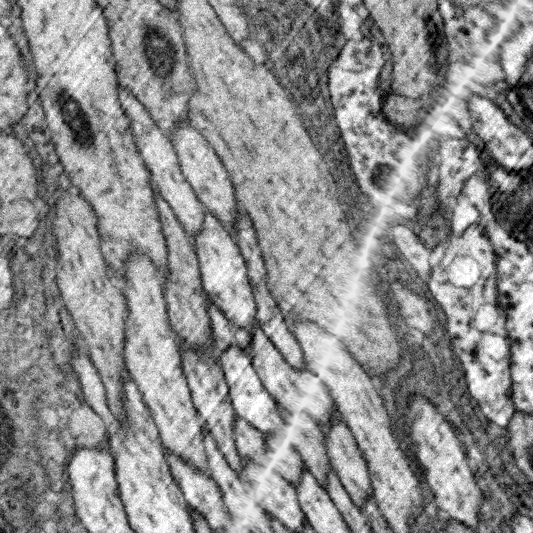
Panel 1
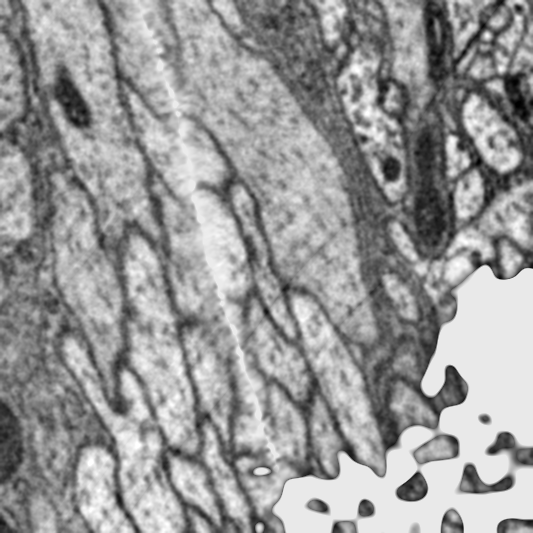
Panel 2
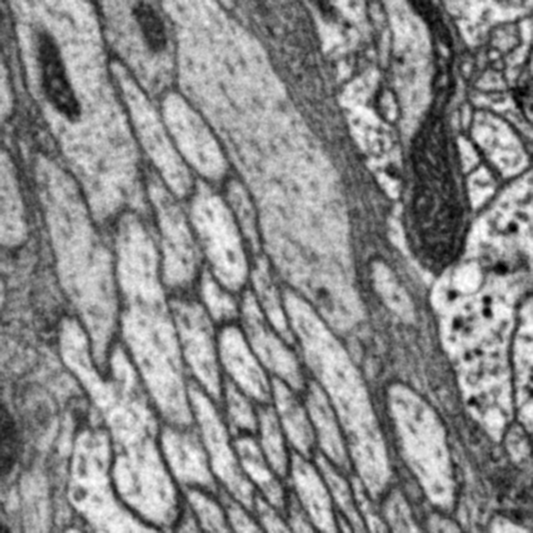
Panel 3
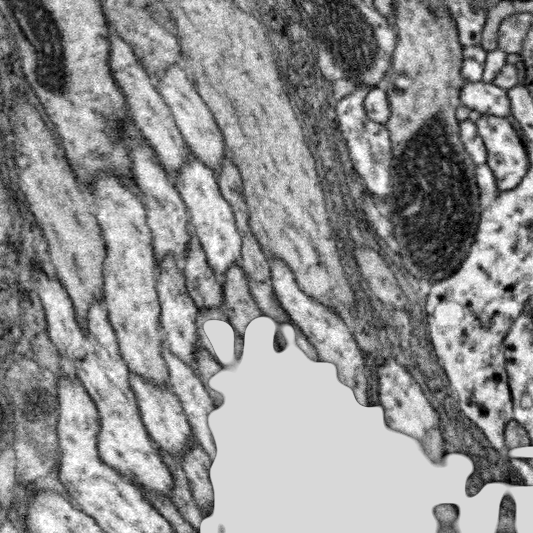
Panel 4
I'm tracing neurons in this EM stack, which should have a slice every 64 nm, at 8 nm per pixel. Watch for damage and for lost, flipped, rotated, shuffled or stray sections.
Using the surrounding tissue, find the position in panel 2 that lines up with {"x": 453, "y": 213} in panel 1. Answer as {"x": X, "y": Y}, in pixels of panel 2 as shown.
{"x": 447, "y": 214}

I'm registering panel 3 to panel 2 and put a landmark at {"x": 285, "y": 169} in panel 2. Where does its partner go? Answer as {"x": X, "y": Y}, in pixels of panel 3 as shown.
{"x": 285, "y": 175}

